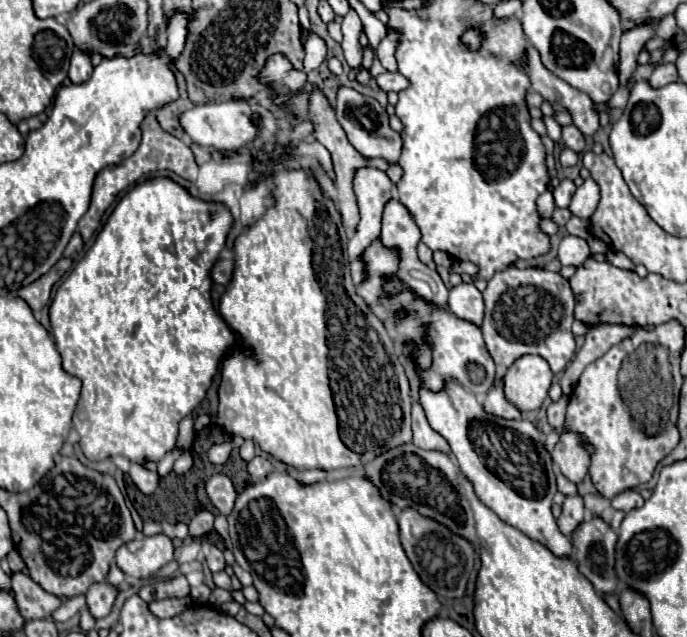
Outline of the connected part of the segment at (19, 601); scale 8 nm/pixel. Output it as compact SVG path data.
M18 572L18 574L12 574L10 578L12 578L14 600L24 620L46 618L60 606L60 598L44 592L36 582L30 580L30 576Z

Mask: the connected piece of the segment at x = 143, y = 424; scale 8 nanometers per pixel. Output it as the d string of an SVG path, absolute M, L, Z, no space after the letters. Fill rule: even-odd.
M150 178L142 184L136 184L132 190L128 190L120 202L116 204L114 212L106 220L102 232L98 234L94 246L86 252L86 256L76 264L74 272L58 286L56 296L50 304L50 324L52 324L52 336L56 340L56 348L62 356L62 368L82 380L82 394L74 412L74 428L80 434L80 446L84 454L90 460L104 460L116 454L122 454L130 458L132 462L140 464L142 460L154 460L158 462L164 458L166 452L170 452L176 444L178 436L178 424L182 418L186 418L198 404L204 400L206 390L210 388L210 380L216 376L220 362L226 358L228 350L238 344L238 336L224 324L222 316L214 310L212 304L212 276L210 270L220 258L220 252L226 248L228 232L234 226L234 216L230 208L222 202L212 204L206 200L200 200L192 196L184 186L170 178Z

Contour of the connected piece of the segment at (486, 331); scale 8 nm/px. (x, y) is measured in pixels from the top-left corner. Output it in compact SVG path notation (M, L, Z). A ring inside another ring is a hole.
M508 268L504 272L498 272L484 290L484 304L486 304L486 316L482 324L482 334L488 346L488 352L492 354L496 362L496 376L502 378L506 370L512 366L512 362L524 354L538 354L548 360L554 374L562 372L566 364L574 356L574 336L570 332L570 326L574 322L574 294L570 288L570 282L562 278L558 272L550 270L518 270Z

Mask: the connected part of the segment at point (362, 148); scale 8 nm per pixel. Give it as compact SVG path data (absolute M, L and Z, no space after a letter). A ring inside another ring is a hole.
M340 88L336 100L336 118L344 128L350 144L364 156L364 158L382 158L388 164L396 164L402 150L402 136L390 128L386 110L368 96L358 94L352 88Z

